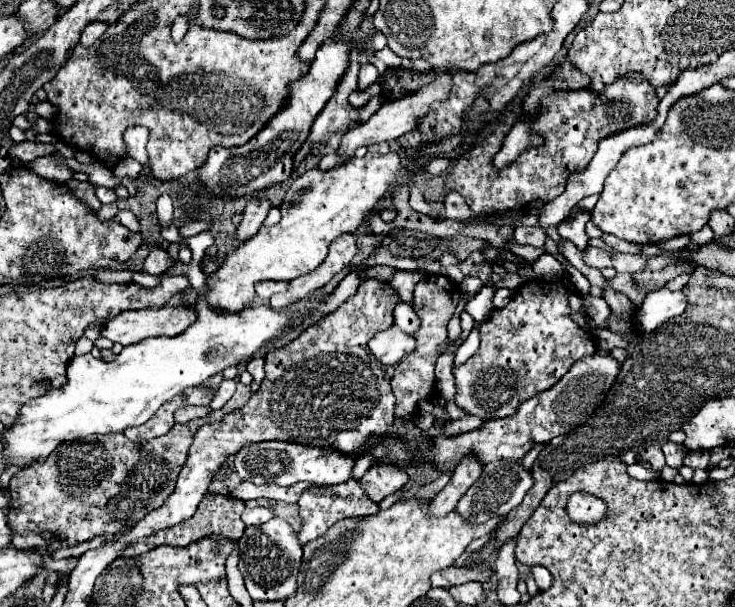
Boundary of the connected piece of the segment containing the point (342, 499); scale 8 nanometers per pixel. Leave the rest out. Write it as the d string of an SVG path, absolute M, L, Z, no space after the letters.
M356 479L336 485L336 487L310 487L310 489L302 491L298 507L300 507L300 519L302 519L302 527L298 531L298 541L302 545L318 539L320 535L326 533L326 529L330 525L334 525L336 521L340 521L344 517L362 517L362 515L374 515L380 511L378 505L374 501L370 501L370 497L364 495L364 489Z

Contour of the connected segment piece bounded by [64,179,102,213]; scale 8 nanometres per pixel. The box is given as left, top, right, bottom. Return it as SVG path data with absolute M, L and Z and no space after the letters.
M70 179L64 183L72 193L76 193L78 199L82 199L82 203L86 207L90 207L94 213L102 207L102 203L98 201L98 197L94 195L94 187L90 183L82 183L82 181L76 181L76 179Z

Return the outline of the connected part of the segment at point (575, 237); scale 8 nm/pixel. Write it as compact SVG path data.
M580 209L576 213L572 213L570 219L562 221L562 225L558 225L558 233L570 241L574 241L574 245L578 249L586 249L588 247L588 235L584 233L584 225L590 221L590 211L588 209Z

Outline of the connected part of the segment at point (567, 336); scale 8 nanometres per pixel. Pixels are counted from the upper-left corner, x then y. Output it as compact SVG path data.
M536 279L536 281L528 281L528 283L520 285L520 287L516 289L514 297L512 297L512 301L510 301L506 307L494 309L494 311L490 313L490 317L488 317L488 319L482 323L482 327L480 327L480 349L478 349L464 365L460 365L458 369L454 369L454 379L456 379L456 405L458 405L460 409L468 411L470 415L478 415L478 417L484 417L484 419L504 419L504 417L510 417L510 415L518 409L518 405L520 405L522 401L534 397L534 395L540 393L540 391L546 391L546 389L554 387L554 385L562 379L562 375L564 375L576 361L580 361L582 357L590 357L592 353L596 353L596 343L594 343L592 333L586 331L586 329L582 329L582 327L570 317L570 305L568 305L568 297L570 297L570 295L572 295L570 289L568 289L564 283L560 283L560 281L554 283L554 281L538 281L538 279Z

